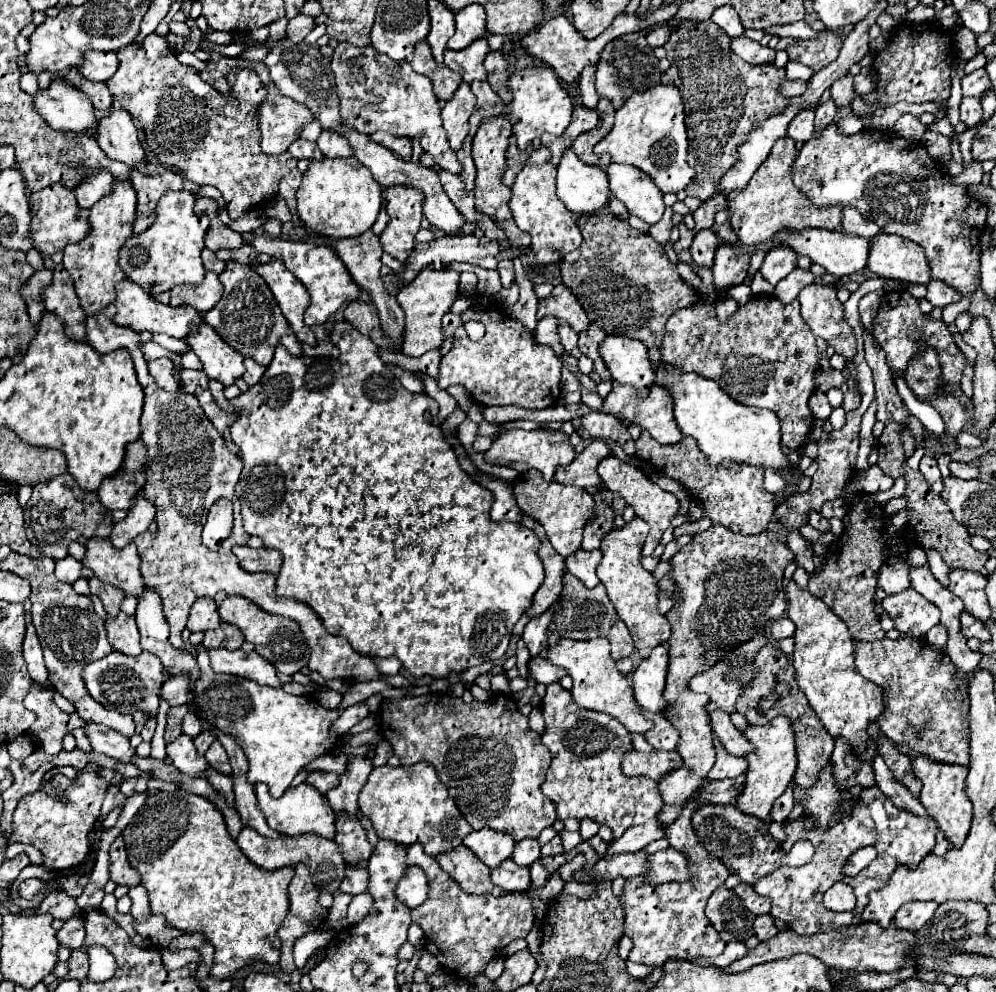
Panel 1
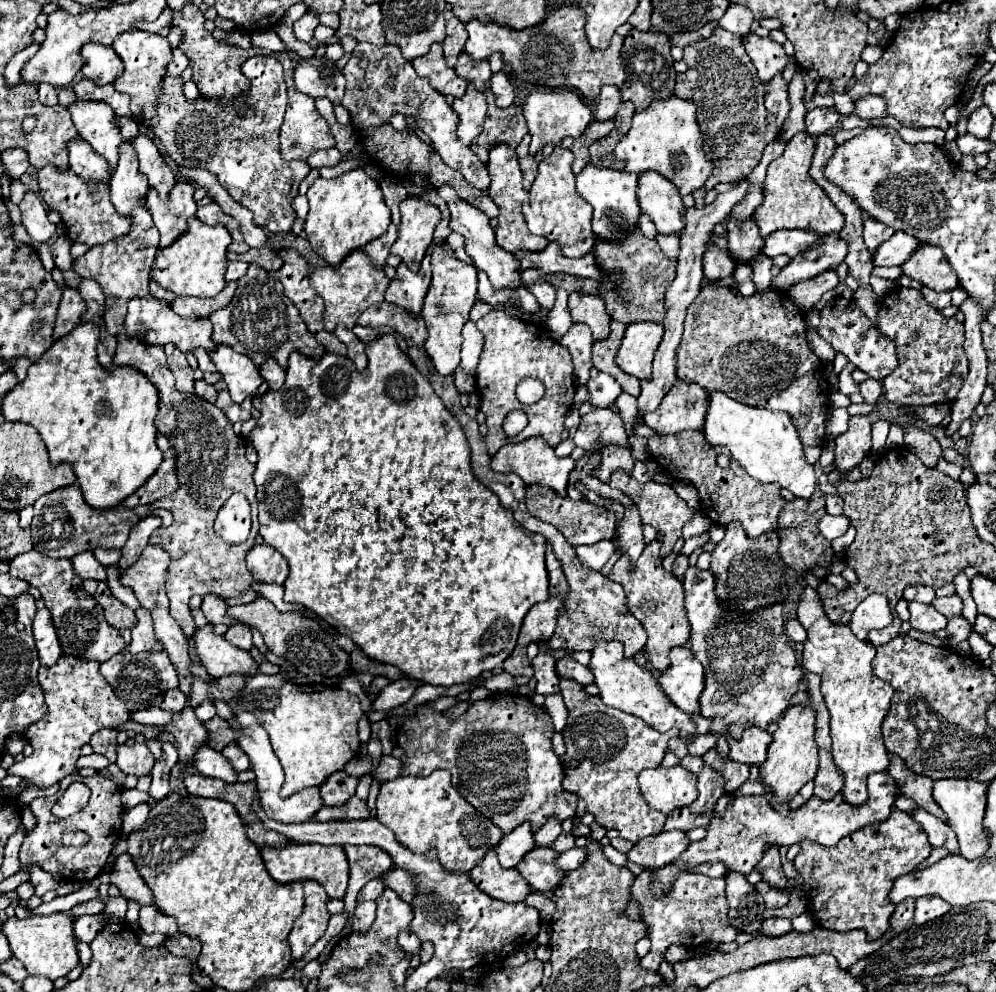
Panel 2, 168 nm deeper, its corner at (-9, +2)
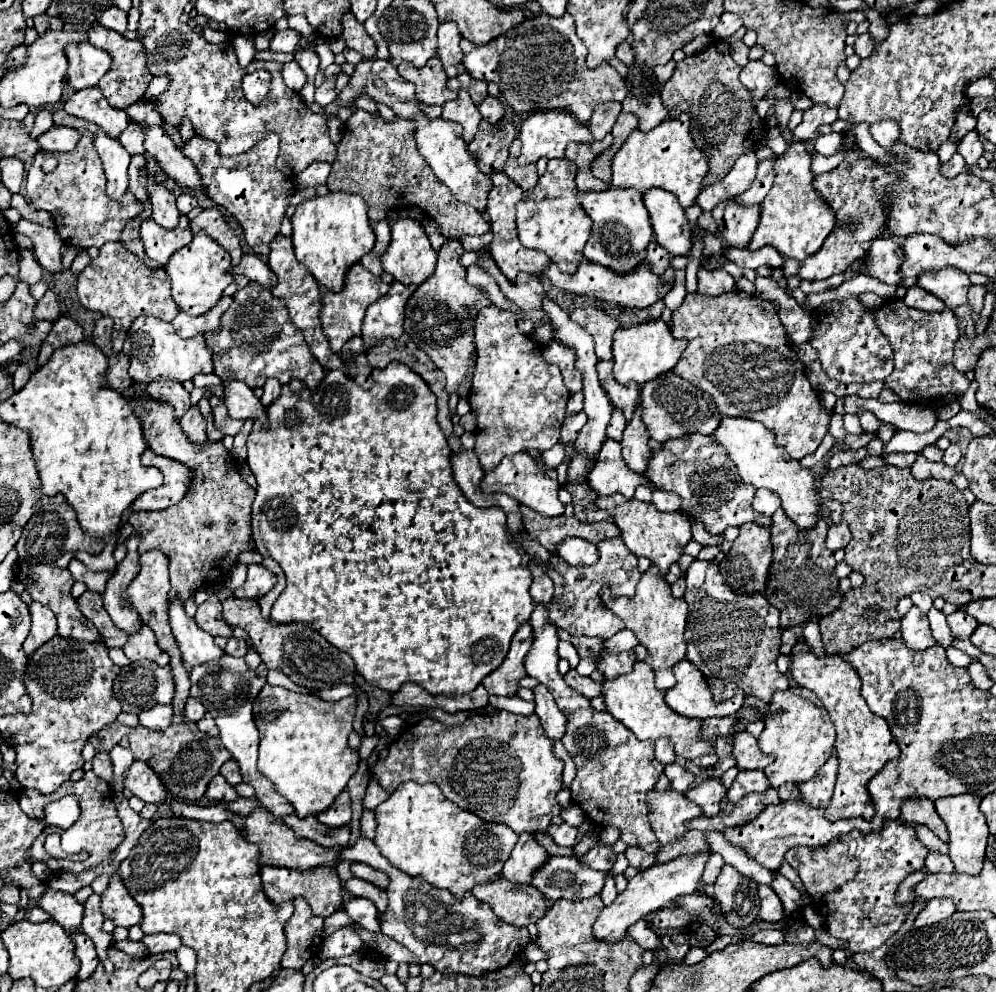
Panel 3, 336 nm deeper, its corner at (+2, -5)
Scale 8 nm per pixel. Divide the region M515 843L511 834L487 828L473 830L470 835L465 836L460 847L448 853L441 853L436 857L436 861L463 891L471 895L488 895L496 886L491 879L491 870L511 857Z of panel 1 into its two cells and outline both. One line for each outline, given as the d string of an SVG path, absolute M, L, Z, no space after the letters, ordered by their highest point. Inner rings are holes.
M486 828L473 830L470 835L465 836L462 845L471 849L492 870L511 857L515 843L511 834Z
M466 845L441 853L436 861L463 891L471 895L491 894L496 886L491 879L490 867L482 863Z

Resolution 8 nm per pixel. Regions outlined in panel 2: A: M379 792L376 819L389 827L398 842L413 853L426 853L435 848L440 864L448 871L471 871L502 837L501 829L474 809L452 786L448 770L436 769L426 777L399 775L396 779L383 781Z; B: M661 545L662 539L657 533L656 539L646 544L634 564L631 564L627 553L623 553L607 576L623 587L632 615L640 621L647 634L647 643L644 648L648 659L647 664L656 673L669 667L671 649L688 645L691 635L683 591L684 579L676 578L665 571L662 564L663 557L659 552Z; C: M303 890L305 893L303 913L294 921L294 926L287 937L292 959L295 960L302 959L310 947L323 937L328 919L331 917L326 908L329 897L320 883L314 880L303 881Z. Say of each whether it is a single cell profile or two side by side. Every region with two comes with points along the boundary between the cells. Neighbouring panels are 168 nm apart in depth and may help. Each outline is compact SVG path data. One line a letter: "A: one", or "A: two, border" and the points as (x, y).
A: one
B: one
C: one

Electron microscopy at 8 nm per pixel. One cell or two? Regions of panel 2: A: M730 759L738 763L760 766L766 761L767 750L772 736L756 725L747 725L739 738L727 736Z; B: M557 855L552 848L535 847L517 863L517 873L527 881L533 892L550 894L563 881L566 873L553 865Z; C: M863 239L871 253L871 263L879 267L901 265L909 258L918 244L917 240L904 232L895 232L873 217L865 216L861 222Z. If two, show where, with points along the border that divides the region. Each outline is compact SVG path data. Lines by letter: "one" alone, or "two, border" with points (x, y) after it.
A: one
B: one
C: two, border (894, 231), (872, 251), (872, 254)

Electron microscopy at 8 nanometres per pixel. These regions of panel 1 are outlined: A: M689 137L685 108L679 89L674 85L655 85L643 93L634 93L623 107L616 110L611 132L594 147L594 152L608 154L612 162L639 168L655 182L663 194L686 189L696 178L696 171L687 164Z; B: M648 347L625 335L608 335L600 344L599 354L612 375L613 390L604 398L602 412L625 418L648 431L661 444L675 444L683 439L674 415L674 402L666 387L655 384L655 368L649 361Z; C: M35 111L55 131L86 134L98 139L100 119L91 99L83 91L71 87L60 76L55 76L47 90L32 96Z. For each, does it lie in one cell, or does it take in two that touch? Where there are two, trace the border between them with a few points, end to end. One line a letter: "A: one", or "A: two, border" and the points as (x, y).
A: one
B: two, border (654, 383), (645, 396), (642, 396), (631, 385), (623, 383), (614, 384)
C: one

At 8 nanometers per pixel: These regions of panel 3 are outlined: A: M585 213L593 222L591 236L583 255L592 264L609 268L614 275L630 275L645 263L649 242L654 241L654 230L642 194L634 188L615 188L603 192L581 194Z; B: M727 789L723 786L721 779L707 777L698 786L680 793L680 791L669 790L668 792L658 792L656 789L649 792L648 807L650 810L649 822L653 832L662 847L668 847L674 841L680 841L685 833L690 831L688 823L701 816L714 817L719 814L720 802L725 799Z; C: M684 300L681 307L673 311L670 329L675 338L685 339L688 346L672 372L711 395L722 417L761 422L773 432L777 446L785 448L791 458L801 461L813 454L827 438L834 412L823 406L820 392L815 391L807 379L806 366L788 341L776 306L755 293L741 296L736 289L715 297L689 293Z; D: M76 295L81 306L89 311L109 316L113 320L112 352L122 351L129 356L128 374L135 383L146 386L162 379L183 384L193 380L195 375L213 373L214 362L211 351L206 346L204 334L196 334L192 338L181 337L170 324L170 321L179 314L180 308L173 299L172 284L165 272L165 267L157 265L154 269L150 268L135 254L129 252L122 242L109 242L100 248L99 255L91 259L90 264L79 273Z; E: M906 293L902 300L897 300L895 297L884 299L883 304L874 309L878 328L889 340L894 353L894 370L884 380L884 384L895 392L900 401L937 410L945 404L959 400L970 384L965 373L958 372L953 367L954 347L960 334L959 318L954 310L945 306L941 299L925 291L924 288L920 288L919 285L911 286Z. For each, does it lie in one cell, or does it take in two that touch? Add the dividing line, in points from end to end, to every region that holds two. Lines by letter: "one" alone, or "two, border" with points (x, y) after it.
A: one
B: two, border (683, 795), (691, 799), (703, 814)
C: one
D: two, border (169, 321), (153, 316), (137, 317), (128, 330), (122, 350)
E: two, border (900, 300), (908, 307), (925, 311), (938, 311), (945, 308)

